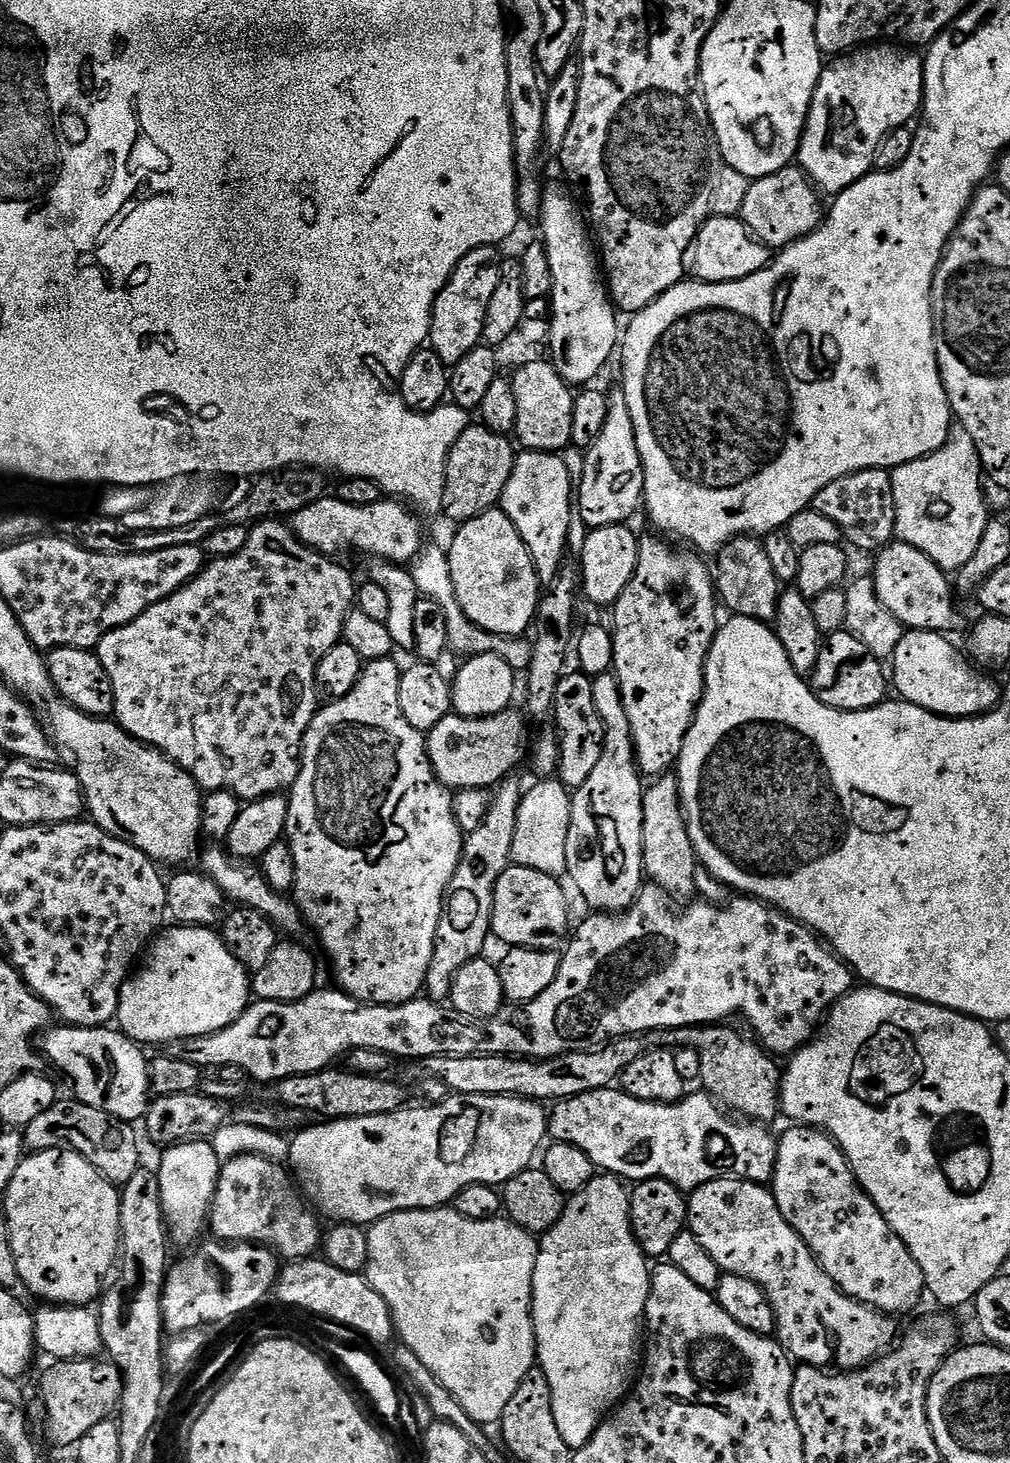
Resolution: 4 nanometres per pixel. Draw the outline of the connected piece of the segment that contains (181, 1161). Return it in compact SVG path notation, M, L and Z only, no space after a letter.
M191 1140L163 1149L160 1156L160 1204L164 1208L164 1223L171 1243L191 1249L201 1239L200 1227L205 1227L206 1217L220 1181L222 1161L208 1140Z

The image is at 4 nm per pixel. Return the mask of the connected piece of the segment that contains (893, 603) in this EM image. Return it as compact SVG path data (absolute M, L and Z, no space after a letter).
M903 542L887 544L879 549L876 558L876 572L871 573L871 578L876 584L878 598L882 598L882 606L886 606L905 629L952 634L960 624L960 616L952 601L953 585L944 569L922 554L922 550Z

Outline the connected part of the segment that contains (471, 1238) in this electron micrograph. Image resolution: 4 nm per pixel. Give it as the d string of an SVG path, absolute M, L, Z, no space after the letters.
M451 1207L395 1212L367 1229L369 1256L366 1279L392 1311L399 1343L409 1348L458 1398L462 1410L485 1426L499 1425L518 1386L537 1367L532 1321L532 1283L540 1246L537 1237L507 1218L467 1220Z

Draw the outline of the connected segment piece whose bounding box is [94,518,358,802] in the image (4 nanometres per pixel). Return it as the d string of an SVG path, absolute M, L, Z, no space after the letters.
M271 518L252 524L248 529L246 546L242 546L238 554L205 563L204 569L190 583L162 598L162 602L154 602L154 606L134 618L134 622L107 632L96 645L95 654L102 662L106 674L110 674L110 686L114 686L115 723L128 731L134 739L141 740L170 757L179 768L192 775L194 782L205 793L230 792L242 802L287 793L300 773L304 736L318 711L316 664L322 662L326 650L341 643L344 623L356 602L357 581L352 581L351 574L336 562L313 548L307 548L283 519Z

